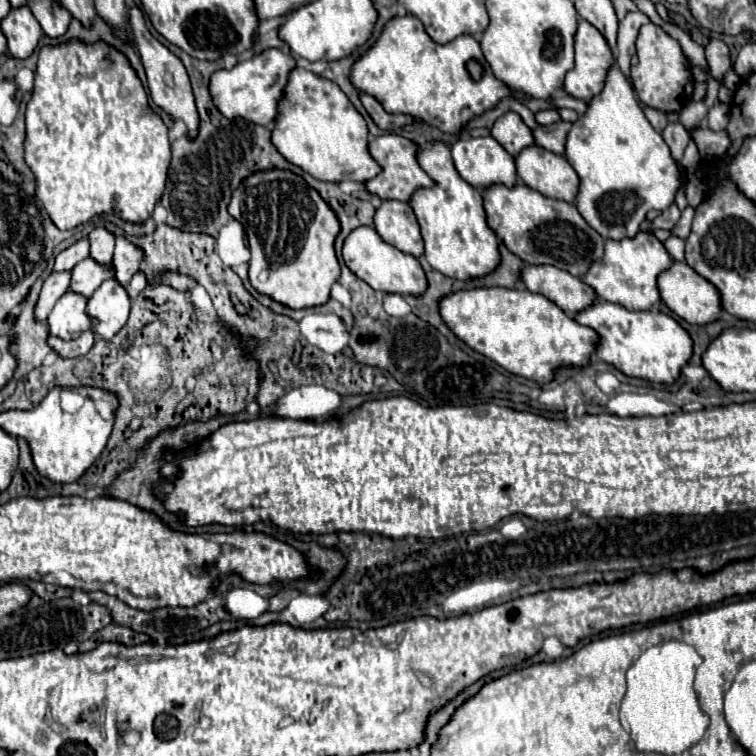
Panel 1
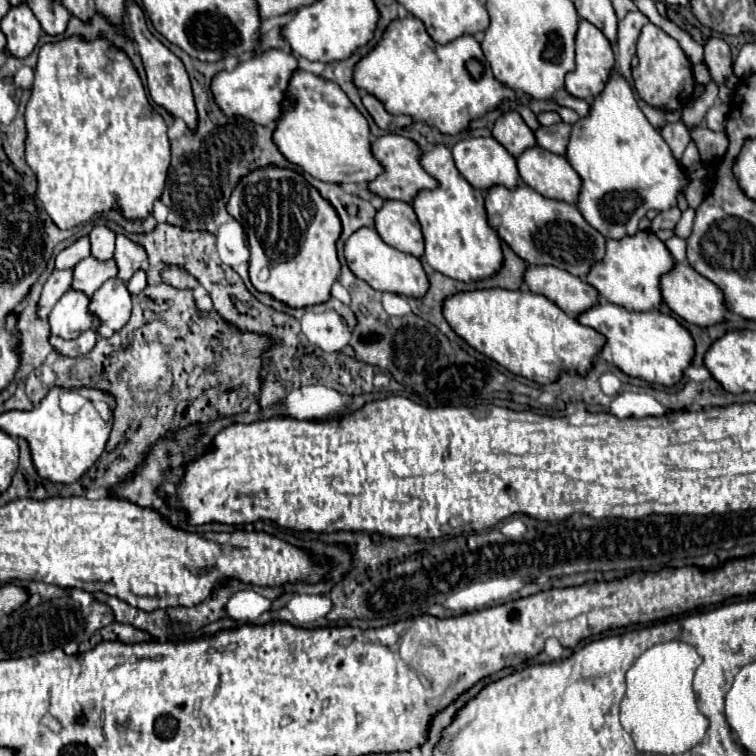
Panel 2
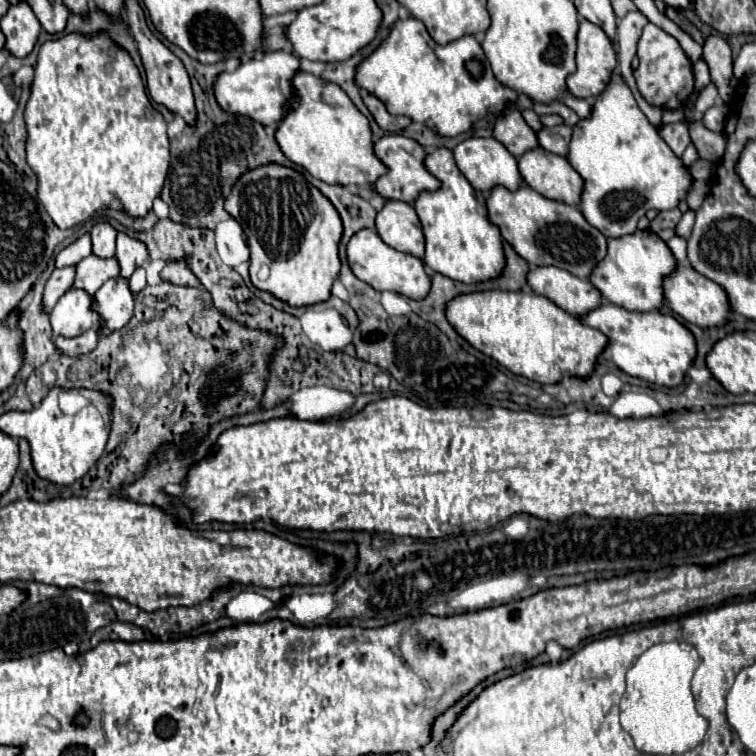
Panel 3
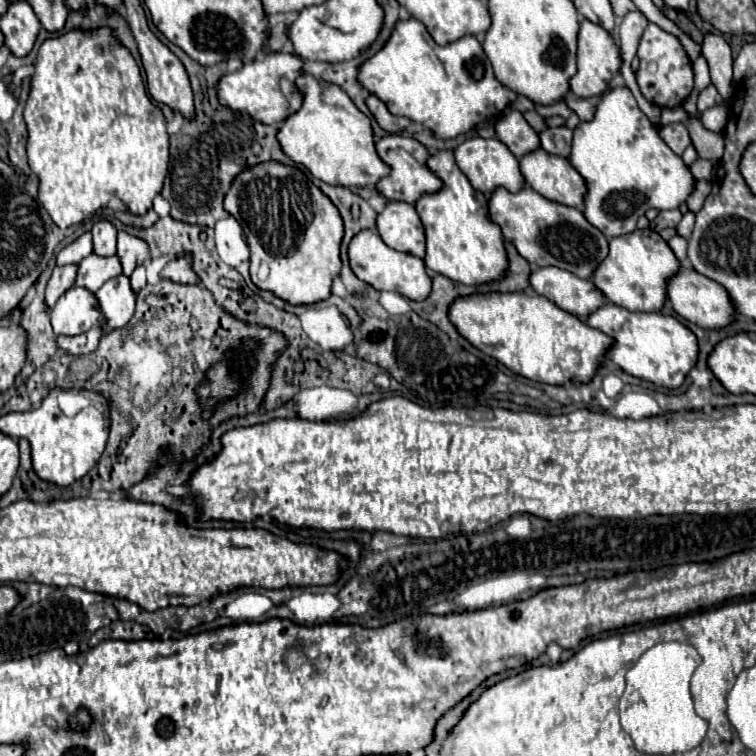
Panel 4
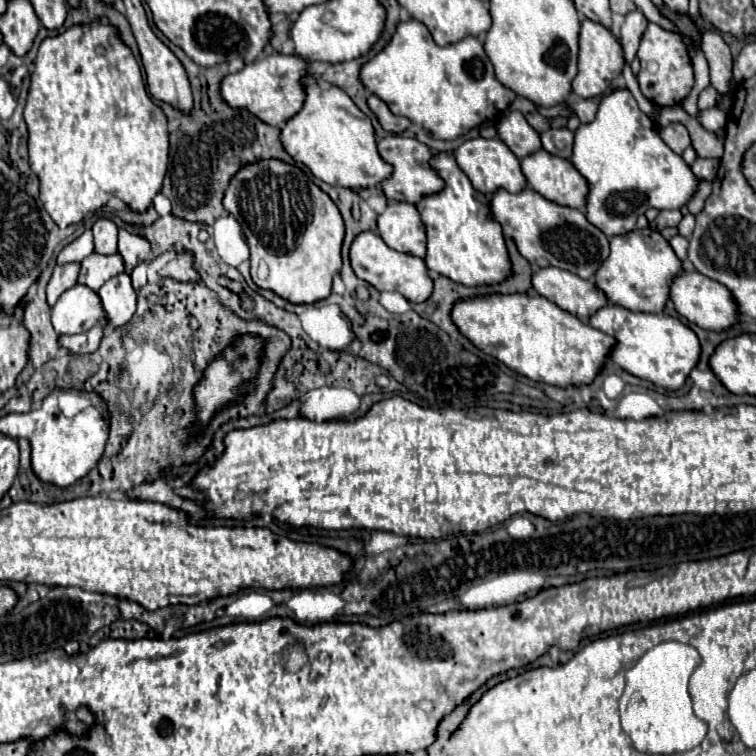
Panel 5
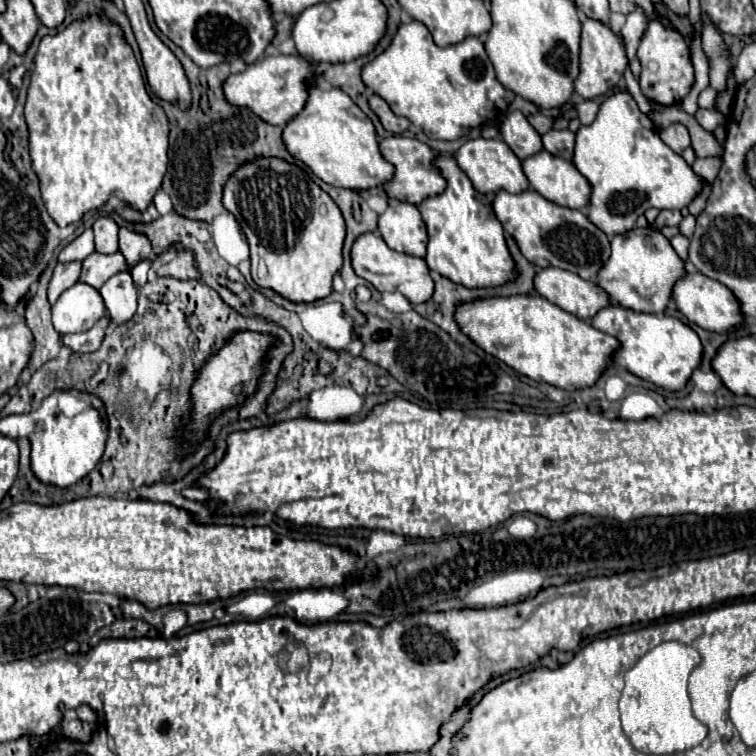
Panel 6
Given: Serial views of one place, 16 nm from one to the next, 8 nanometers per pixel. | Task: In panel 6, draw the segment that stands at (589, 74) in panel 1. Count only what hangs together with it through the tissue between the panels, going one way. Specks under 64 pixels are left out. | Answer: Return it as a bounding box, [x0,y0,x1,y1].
[574,18,628,100]

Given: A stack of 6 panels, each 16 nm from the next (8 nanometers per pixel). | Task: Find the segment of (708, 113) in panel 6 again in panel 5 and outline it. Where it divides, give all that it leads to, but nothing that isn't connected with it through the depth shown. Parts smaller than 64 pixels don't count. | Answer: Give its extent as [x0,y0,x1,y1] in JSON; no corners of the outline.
[696,106,728,132]

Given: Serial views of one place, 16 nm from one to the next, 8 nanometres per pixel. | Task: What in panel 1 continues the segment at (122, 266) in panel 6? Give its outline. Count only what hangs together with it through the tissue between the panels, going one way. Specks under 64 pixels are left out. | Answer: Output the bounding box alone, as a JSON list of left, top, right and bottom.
[70,258,114,296]

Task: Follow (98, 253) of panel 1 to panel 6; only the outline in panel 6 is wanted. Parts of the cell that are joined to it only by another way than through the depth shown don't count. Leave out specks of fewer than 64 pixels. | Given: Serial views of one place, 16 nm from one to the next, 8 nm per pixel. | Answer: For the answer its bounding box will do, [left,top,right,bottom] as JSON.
[94,216,120,254]

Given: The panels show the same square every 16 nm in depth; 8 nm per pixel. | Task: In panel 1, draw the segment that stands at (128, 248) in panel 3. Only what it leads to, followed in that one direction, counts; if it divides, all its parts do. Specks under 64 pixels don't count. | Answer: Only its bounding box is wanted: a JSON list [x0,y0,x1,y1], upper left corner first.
[114,236,144,286]

